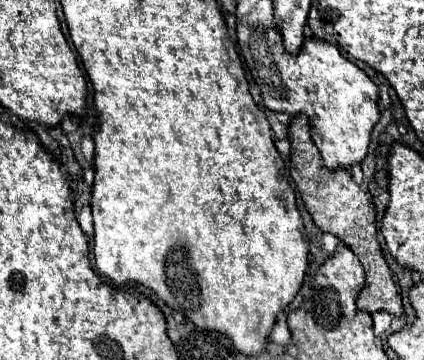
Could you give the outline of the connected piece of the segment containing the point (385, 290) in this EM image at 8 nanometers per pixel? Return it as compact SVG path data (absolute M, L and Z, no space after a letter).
M296 115L290 119L288 141L292 147L292 151L290 151L290 175L292 175L292 179L300 191L300 197L302 197L312 221L322 231L332 233L340 241L344 241L354 251L354 255L360 259L360 263L364 267L366 281L358 293L356 305L360 305L360 309L364 309L368 313L388 311L392 315L402 315L404 309L402 309L400 289L394 281L394 273L388 267L388 263L382 255L378 237L376 237L376 207L374 207L370 195L364 191L362 185L358 185L352 179L350 171L336 169L336 173L328 173L316 145L312 143L308 117Z

